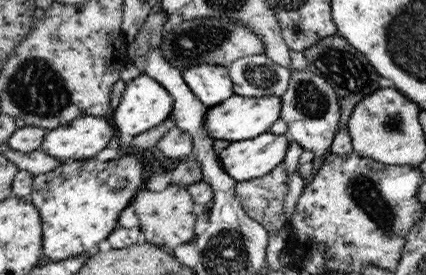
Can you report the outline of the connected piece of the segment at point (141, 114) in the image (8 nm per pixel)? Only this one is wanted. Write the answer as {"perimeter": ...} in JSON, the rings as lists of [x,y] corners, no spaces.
{"perimeter":[[[141,73],[125,83],[120,104],[110,114],[110,121],[116,128],[117,134],[127,142],[137,134],[162,124],[171,115],[172,109],[173,96],[166,87],[146,73]]]}

